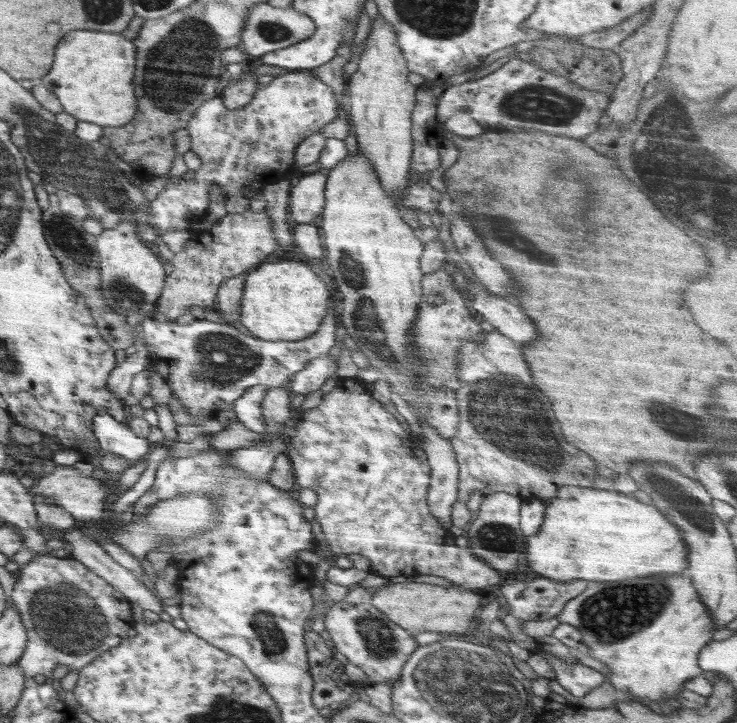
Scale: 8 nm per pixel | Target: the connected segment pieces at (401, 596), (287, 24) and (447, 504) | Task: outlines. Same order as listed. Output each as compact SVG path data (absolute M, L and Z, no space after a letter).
M408 580L404 583L392 583L392 585L382 587L372 595L372 604L413 637L426 630L443 634L444 632L464 634L472 618L478 615L481 597L475 591L455 587L445 588Z
M268 3L256 4L248 14L246 26L242 30L242 40L240 48L250 57L256 59L262 55L274 52L283 48L288 48L292 44L306 40L314 34L316 23L312 17L296 11L292 7L273 7Z
M419 420L422 428L422 448L427 454L431 468L430 488L428 488L428 506L432 516L449 529L452 524L451 508L458 501L459 468L456 452L452 450L450 439L438 436L434 428Z

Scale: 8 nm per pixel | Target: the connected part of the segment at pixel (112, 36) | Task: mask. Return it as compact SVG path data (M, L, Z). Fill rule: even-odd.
M76 30L60 40L52 70L37 82L53 92L63 110L79 121L101 127L121 127L134 118L137 110L132 86L134 52L133 41L120 33Z

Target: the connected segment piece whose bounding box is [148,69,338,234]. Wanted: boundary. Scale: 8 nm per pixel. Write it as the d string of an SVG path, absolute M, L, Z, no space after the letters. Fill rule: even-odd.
M301 69L279 75L238 109L228 109L219 95L204 102L187 126L190 151L201 158L202 165L192 179L172 180L150 201L148 222L152 228L161 234L168 230L193 231L208 212L212 186L230 197L242 195L242 190L251 185L265 187L286 179L294 169L297 146L338 115L332 88L313 74L314 69Z

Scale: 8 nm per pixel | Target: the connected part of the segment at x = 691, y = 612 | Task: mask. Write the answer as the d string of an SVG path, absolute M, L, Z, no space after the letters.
M684 574L678 576L646 576L634 580L618 580L612 584L588 582L586 590L566 603L558 620L575 626L582 642L588 646L592 658L600 660L610 670L610 684L636 698L660 702L680 694L686 680L702 674L698 656L714 636L714 620L698 598L692 580Z

